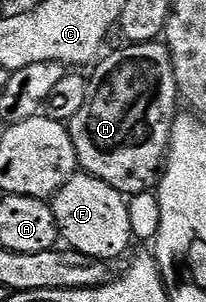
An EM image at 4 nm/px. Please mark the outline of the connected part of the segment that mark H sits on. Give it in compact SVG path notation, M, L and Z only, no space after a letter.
M160 40L154 42L124 44L124 47L122 47L121 50L116 50L113 54L106 54L107 53L95 63L95 66L97 66L96 71L92 74L92 78L90 74L90 77L87 79L88 91L86 92L86 100L82 104L82 108L78 108L78 112L67 123L68 135L72 137L72 143L76 149L76 161L79 169L83 171L83 173L92 174L98 180L106 180L106 184L110 184L110 188L114 188L117 192L125 196L155 191L164 168L164 159L168 156L168 141L172 135L172 125L174 124L174 120L178 113L176 102L179 103L181 101L180 91L176 89L176 81L174 80L172 58L168 55L167 45Z

